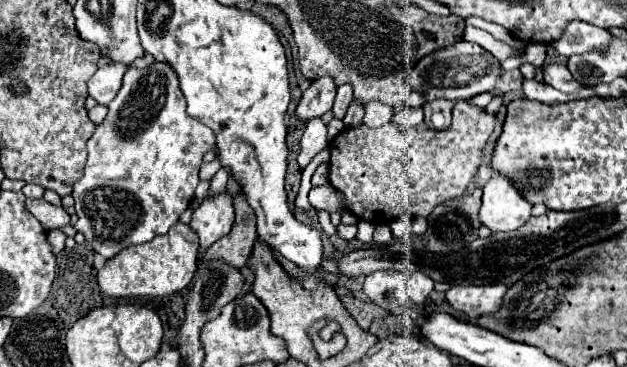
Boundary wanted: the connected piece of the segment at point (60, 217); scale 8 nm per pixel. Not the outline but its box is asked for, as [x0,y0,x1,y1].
[24,198,70,230]

